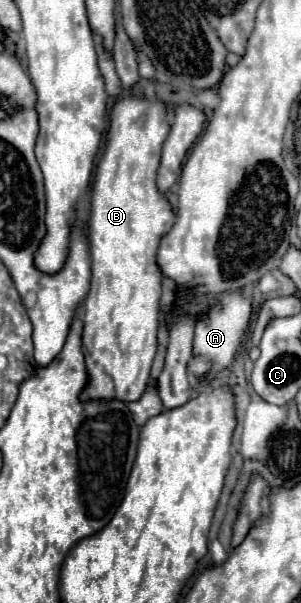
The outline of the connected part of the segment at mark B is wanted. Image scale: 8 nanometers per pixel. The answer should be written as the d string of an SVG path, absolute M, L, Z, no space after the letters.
M127 97L121 99L119 103L115 103L113 111L111 111L111 127L109 127L109 137L107 137L107 147L105 153L97 165L97 175L95 175L95 187L93 187L93 201L91 201L91 217L89 217L89 253L91 253L91 289L89 295L83 303L81 309L81 321L83 321L83 353L85 353L85 363L87 363L87 385L81 391L81 401L115 401L121 395L121 401L125 403L133 403L137 401L149 383L149 371L151 371L151 363L153 357L157 353L157 327L159 327L159 299L161 299L161 271L155 263L155 253L159 247L159 239L173 227L175 221L175 213L171 211L171 205L167 203L167 199L157 191L155 185L155 173L159 167L159 159L161 159L161 145L165 141L169 133L169 125L165 123L165 103L157 101L157 103L149 103L145 99L137 99L137 97Z

